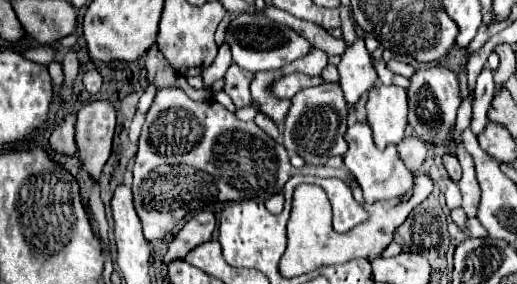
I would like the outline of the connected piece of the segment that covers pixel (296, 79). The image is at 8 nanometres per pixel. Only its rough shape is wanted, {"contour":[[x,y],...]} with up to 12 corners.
{"contour":[[302,73],[284,75],[272,85],[280,99],[292,99],[306,87],[324,83]]}

